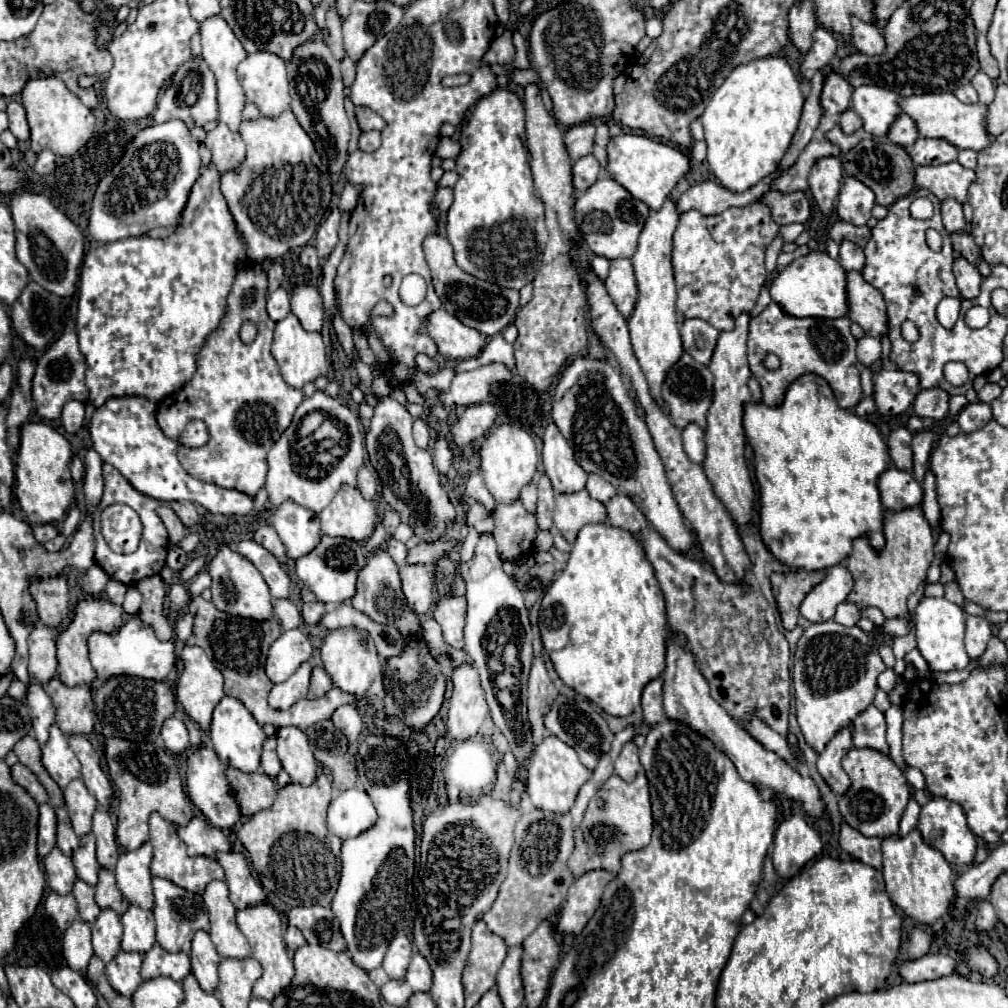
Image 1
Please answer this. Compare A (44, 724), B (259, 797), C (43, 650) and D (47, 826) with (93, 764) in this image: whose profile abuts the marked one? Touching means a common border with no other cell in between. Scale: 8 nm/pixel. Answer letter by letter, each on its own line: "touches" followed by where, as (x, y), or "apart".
A: apart
B: apart
C: apart
D: apart

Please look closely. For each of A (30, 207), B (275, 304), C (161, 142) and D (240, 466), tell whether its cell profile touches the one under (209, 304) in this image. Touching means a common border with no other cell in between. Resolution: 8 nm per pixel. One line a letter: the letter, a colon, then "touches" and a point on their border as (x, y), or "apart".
A: touches (79, 270)
B: apart
C: touches (189, 195)
D: touches (208, 334)

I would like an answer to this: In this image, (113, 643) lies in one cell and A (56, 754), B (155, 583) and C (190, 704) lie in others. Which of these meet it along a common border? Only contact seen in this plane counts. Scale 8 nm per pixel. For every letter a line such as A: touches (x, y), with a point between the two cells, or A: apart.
A: apart
B: touches (153, 630)
C: touches (178, 657)

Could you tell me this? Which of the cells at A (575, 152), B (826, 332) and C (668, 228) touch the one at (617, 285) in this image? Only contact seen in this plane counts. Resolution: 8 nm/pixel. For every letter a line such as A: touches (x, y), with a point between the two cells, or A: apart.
A: apart
B: apart
C: touches (636, 285)

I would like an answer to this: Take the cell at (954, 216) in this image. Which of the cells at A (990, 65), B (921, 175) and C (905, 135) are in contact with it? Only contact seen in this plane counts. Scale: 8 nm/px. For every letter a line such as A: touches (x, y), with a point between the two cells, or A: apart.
A: apart
B: touches (953, 198)
C: apart

